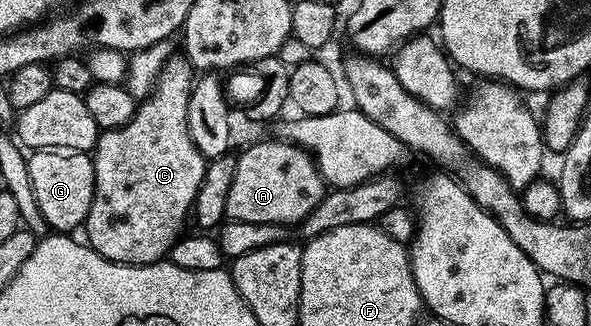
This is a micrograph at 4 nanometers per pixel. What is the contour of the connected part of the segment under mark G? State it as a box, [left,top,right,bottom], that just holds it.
[27,150,96,232]

